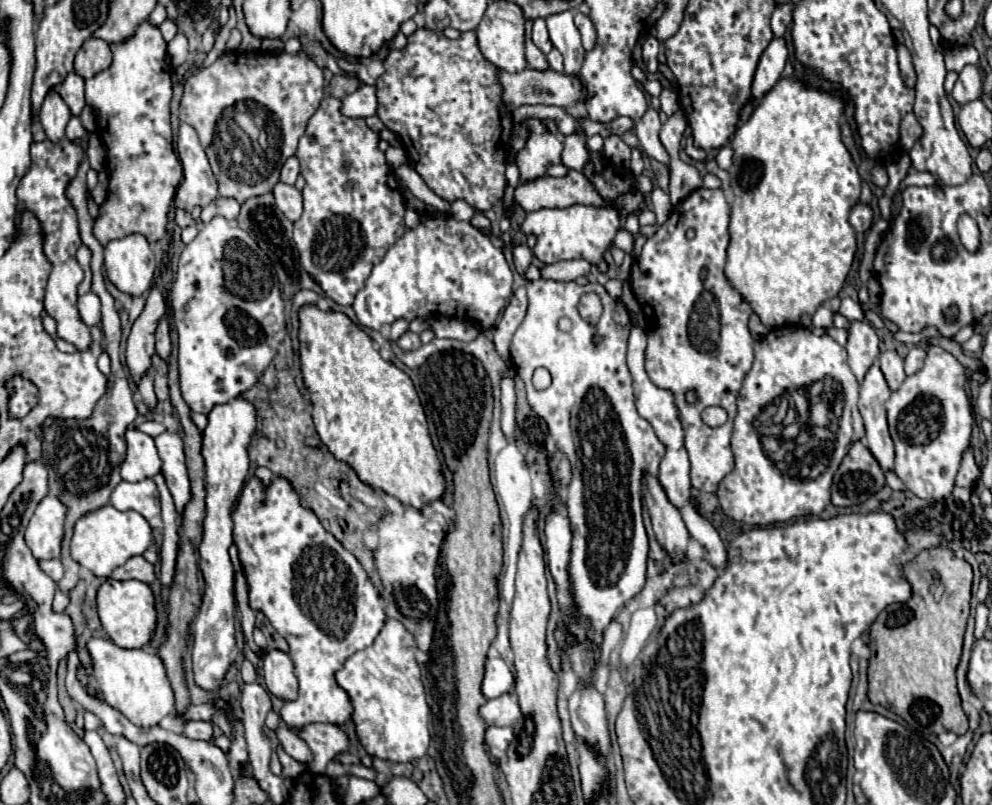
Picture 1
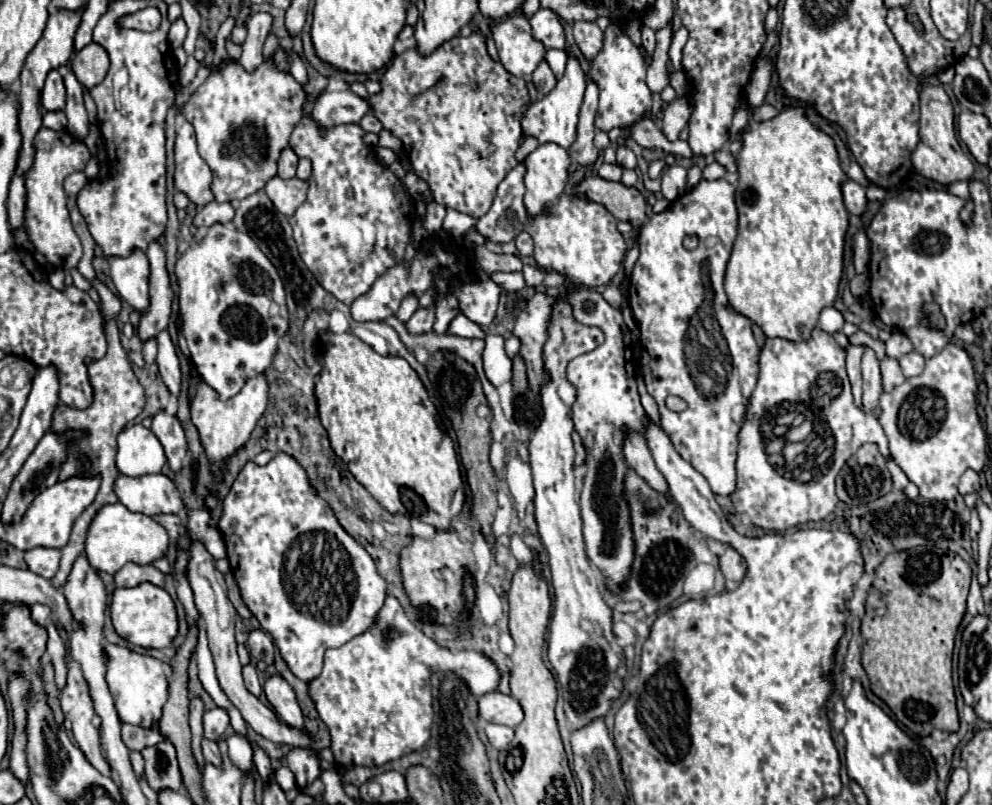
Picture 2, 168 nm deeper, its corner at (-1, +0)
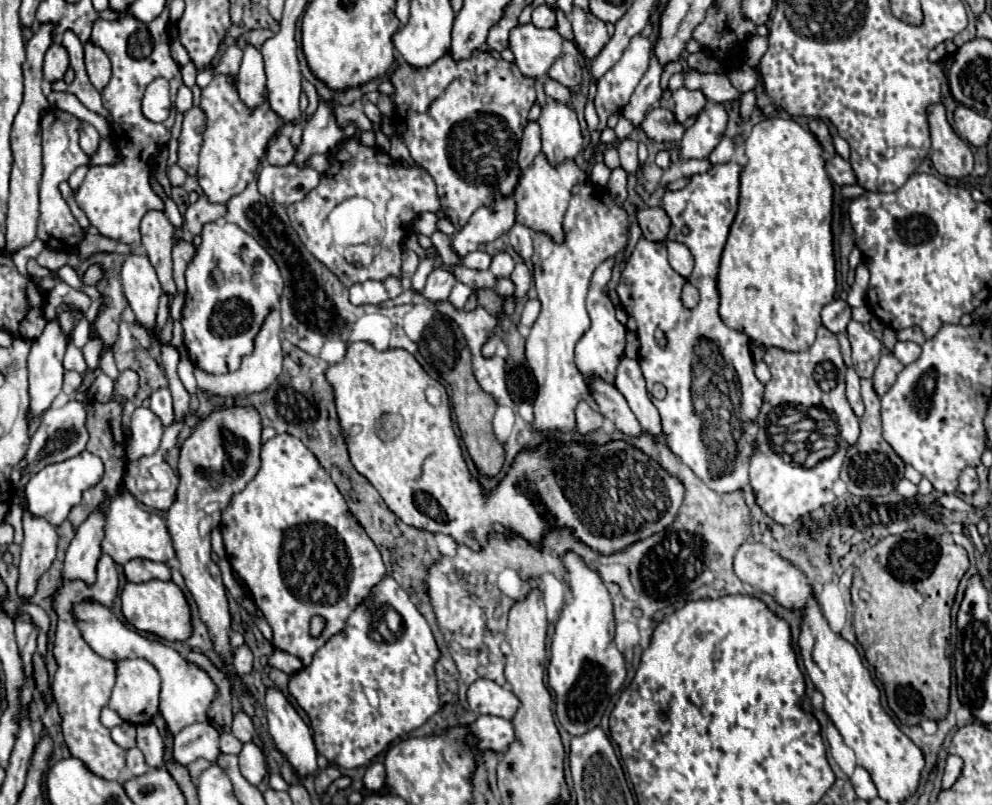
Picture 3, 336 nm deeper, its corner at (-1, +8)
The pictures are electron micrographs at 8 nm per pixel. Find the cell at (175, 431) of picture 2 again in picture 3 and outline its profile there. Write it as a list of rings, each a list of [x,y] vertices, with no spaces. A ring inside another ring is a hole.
[[[161,387],[151,393],[151,411],[163,421],[163,425],[171,425],[175,415],[173,415],[173,401],[171,401],[171,391],[167,387]]]

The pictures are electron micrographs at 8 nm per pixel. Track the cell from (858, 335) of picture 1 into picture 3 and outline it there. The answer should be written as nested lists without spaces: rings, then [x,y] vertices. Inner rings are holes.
[[[849,367],[846,370],[846,397],[855,411],[857,417],[863,415],[863,399],[861,399],[861,393],[859,393],[859,375],[855,373],[853,367]]]

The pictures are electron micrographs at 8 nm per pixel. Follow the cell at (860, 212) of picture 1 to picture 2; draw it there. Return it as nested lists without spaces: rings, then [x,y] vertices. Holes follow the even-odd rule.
[[[847,181],[843,183],[843,199],[845,199],[845,207],[851,215],[861,217],[867,209],[867,197],[865,197],[865,189],[855,183],[855,181]]]

